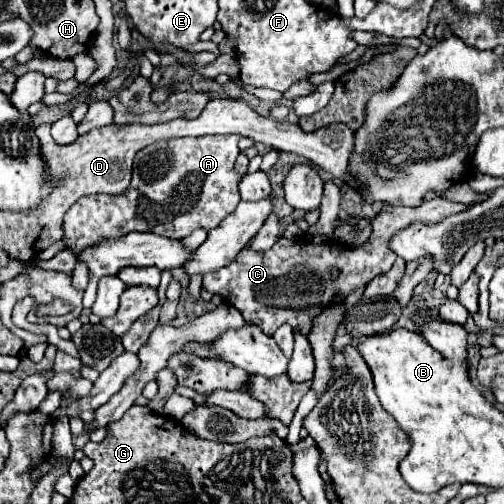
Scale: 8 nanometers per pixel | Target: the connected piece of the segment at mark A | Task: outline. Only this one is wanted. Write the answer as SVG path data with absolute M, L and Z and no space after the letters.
M205 135L205 137L181 137L181 139L169 139L161 145L147 145L135 155L133 163L133 181L129 185L129 191L123 195L85 195L81 197L63 219L65 229L65 243L69 249L79 253L81 249L97 243L99 239L109 237L121 237L131 231L149 231L163 237L181 239L191 235L195 229L213 229L217 227L235 207L239 205L239 175L233 171L235 159L239 155L239 135Z

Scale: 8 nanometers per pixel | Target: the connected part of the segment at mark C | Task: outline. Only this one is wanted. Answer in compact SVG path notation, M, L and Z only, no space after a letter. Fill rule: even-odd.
M433 199L419 207L393 207L389 211L381 211L371 221L373 233L363 247L349 247L345 243L335 241L327 241L323 245L299 241L297 247L295 241L285 237L281 237L267 251L251 251L251 247L245 247L231 265L207 273L203 277L203 289L221 295L227 303L237 307L249 323L259 325L267 335L273 335L277 327L283 323L301 329L301 333L309 333L311 319L317 317L323 307L333 303L337 295L343 301L359 299L363 295L365 285L373 277L391 269L393 261L397 259L397 255L389 249L389 241L391 235L395 235L395 231L401 231L403 227L409 227L415 221L435 225L447 215L459 211L465 211L465 205L447 199ZM331 267L339 267L341 271L337 281L331 281Z

